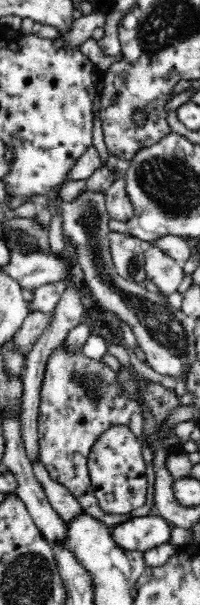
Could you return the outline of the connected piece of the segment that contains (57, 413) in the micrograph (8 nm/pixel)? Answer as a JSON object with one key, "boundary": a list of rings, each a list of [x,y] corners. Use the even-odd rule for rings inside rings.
{"boundary":[[[65,342],[49,355],[40,392],[39,422],[37,422],[39,425],[38,458],[49,471],[49,476],[69,489],[73,497],[81,503],[84,512],[93,518],[98,518],[105,530],[132,518],[147,516],[156,506],[153,450],[149,447],[143,433],[143,411],[141,409],[142,406],[136,400],[130,400],[128,394],[119,387],[117,372],[102,361],[88,358],[81,349],[74,351],[67,349]],[[115,425],[127,426],[135,433],[146,464],[147,502],[141,508],[131,510],[129,514],[109,514],[98,505],[87,470],[87,457],[91,447],[100,434]]]}

